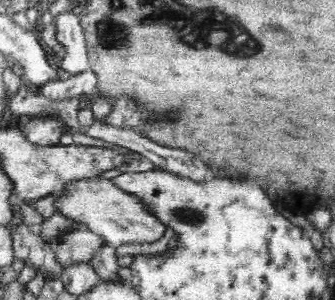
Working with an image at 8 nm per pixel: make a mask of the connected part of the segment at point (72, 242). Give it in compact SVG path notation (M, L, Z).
M71 224L69 231L61 233L52 247L55 260L61 264L61 267L67 267L71 263L89 262L93 253L104 244L101 237L87 228Z

